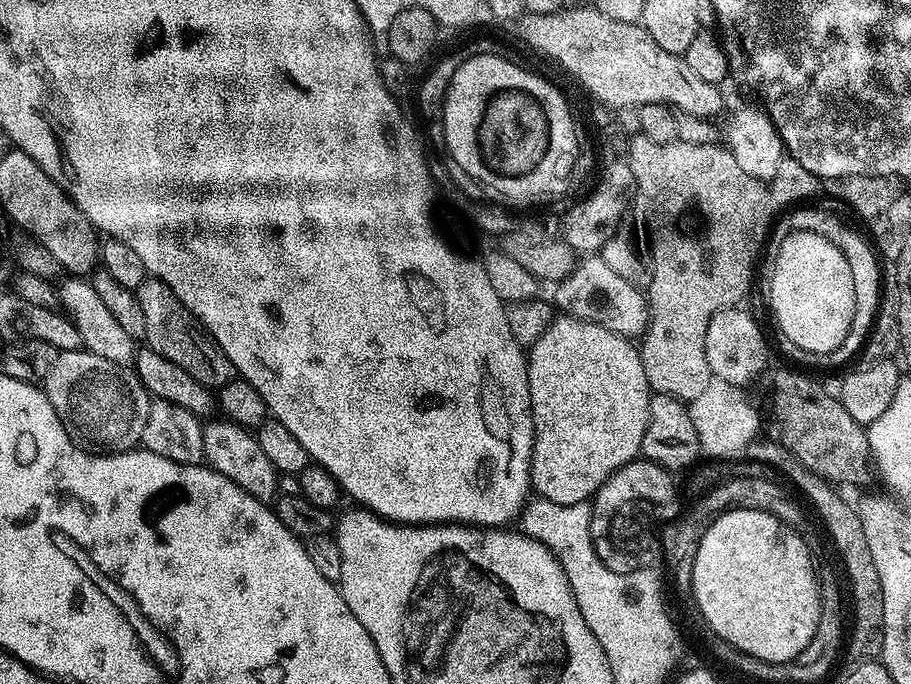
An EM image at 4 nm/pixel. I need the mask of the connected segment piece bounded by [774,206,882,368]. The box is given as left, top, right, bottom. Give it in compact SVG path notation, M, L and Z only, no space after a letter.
M796 206L788 212L790 213L789 216L786 216L787 214L781 215L775 221L774 232L780 238L787 236L789 232L822 234L822 238L834 242L834 246L838 246L838 250L842 250L842 258L846 258L846 262L850 266L850 274L854 278L854 294L856 295L856 309L854 310L852 325L846 334L846 338L834 351L827 352L824 356L816 356L814 360L820 368L840 368L843 364L850 363L855 356L861 355L868 333L872 331L872 324L876 321L876 313L880 310L880 293L882 291L882 283L880 284L880 264L882 265L882 260L877 249L867 239L864 241L846 221L839 220L830 209L806 207L810 206Z

